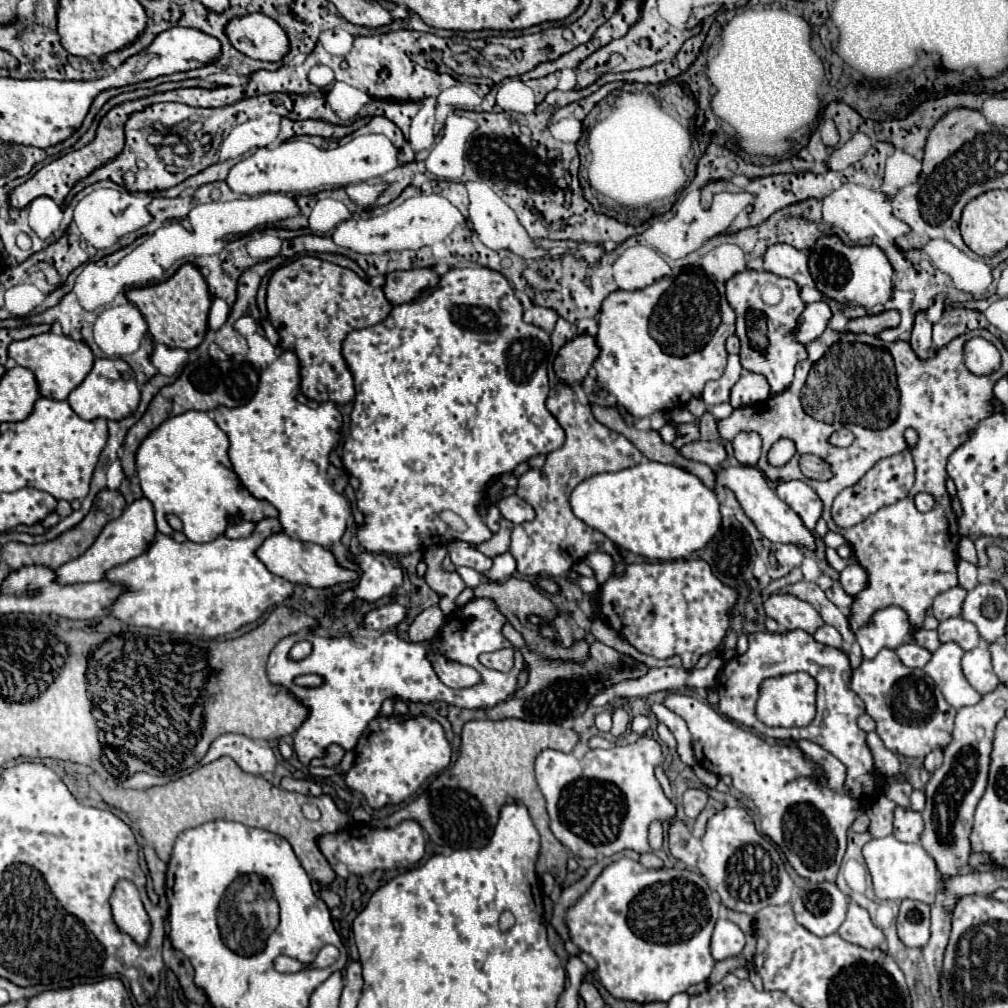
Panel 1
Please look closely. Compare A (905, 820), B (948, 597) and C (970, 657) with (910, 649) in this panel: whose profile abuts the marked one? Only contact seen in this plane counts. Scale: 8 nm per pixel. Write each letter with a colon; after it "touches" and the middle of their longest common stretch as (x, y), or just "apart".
A: apart
B: apart
C: apart

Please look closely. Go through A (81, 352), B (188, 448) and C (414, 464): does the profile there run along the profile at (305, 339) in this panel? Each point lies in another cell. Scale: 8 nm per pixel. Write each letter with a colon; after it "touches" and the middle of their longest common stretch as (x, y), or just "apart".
A: apart
B: apart
C: touches (344, 357)

